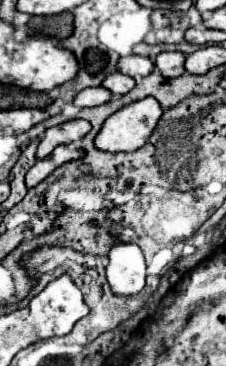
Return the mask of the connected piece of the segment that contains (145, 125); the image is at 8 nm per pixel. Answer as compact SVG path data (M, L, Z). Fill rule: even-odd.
M141 99L109 115L95 137L101 151L135 151L147 143L163 109L155 99Z

